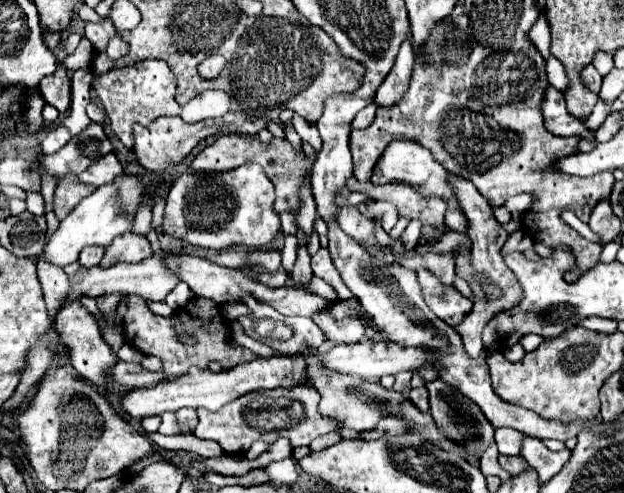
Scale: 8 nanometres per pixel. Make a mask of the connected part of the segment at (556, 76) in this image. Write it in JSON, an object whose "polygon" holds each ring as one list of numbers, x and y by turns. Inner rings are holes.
{"polygon":[[550,57,546,61,546,73,548,73,548,81,552,87,556,87,562,93,568,89,568,75,566,75,564,67,554,57]]}

